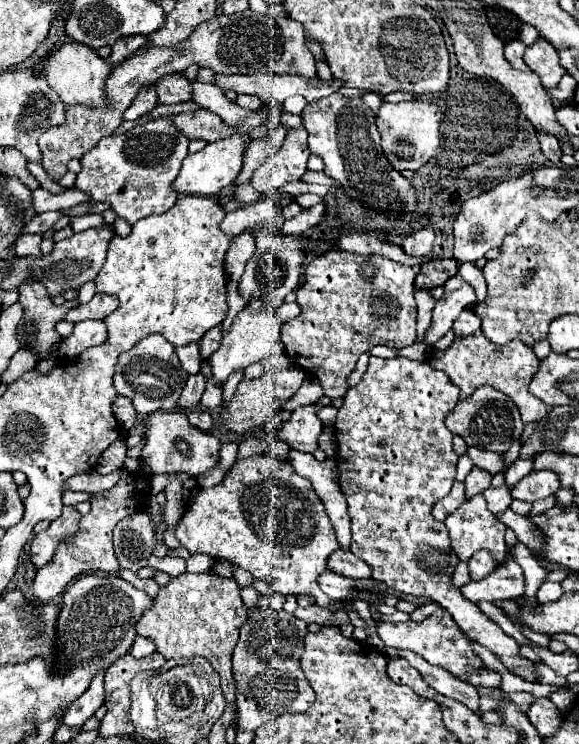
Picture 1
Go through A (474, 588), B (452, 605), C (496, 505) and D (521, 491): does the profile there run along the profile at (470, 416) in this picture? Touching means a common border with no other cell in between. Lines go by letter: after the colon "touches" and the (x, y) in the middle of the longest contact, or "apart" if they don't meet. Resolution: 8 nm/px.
A: apart
B: touches (447, 416)
C: apart
D: apart

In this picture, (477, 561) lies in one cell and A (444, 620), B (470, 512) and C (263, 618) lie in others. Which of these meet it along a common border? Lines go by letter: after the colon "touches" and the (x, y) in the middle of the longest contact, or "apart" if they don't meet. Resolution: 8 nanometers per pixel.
A: apart
B: touches (489, 553)
C: apart

